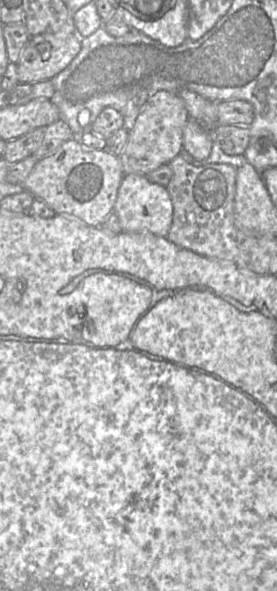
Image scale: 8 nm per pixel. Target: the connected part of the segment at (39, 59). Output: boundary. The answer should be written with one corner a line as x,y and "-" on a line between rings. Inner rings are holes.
77,32
67,37
49,33
31,36
16,63
18,82
29,84
51,80
78,55
81,40

